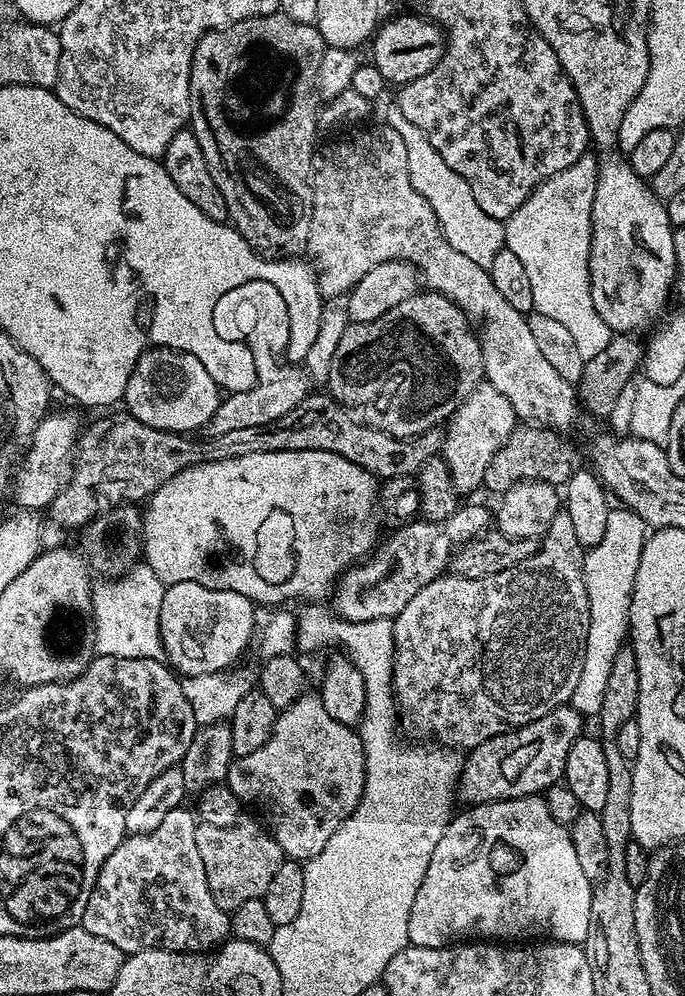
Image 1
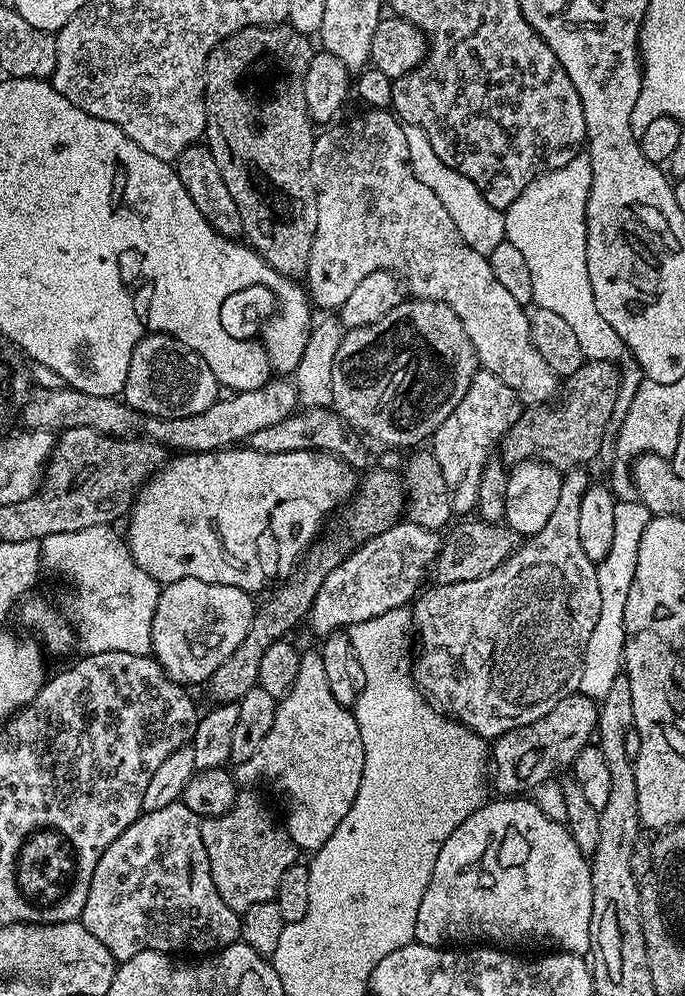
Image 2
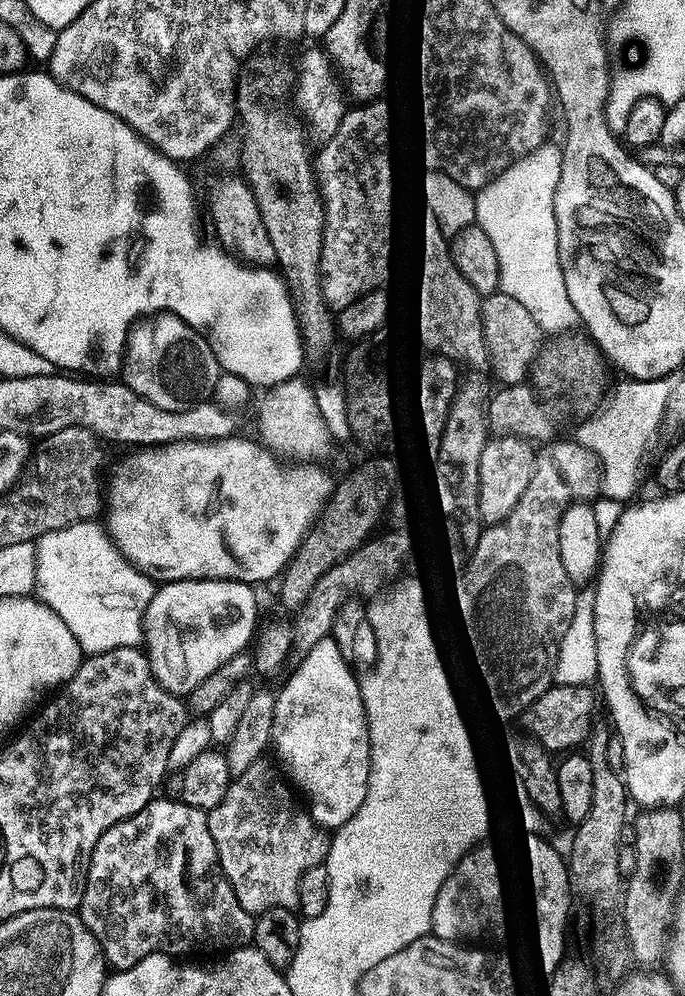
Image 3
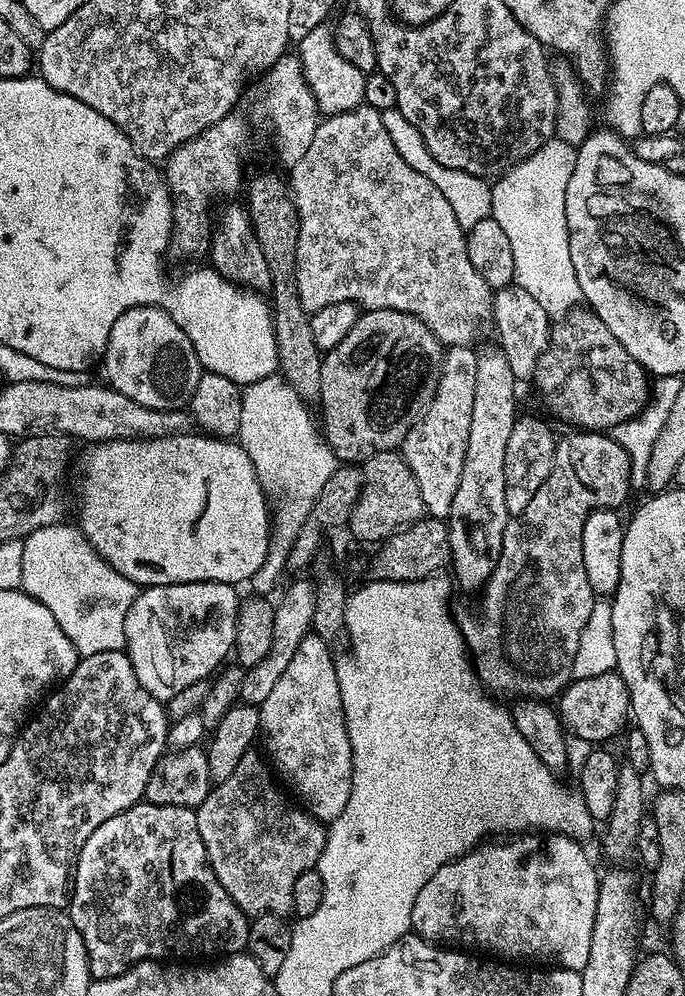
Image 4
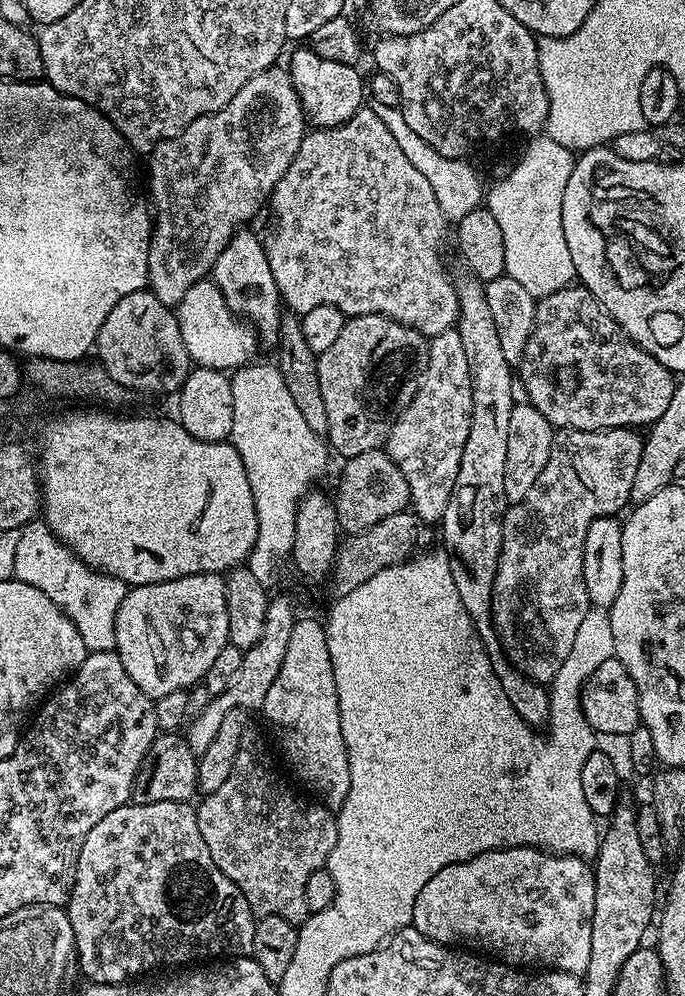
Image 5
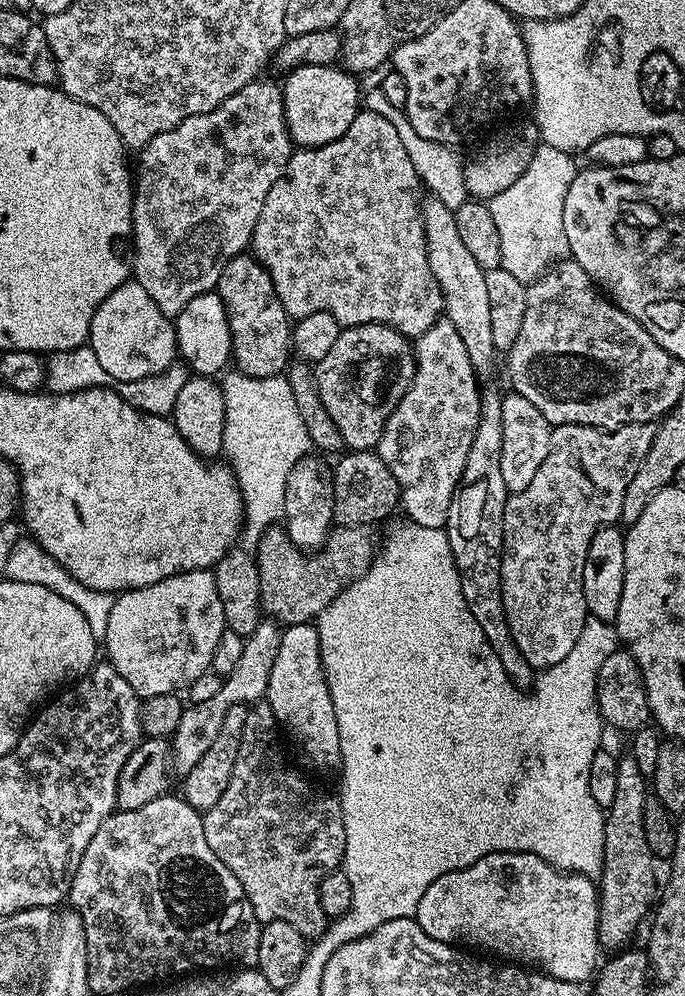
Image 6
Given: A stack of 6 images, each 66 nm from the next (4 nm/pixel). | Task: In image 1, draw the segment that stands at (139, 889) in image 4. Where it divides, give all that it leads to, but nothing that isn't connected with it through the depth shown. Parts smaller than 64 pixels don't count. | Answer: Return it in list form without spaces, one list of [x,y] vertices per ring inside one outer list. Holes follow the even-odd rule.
[[[186,809],[170,810],[152,832],[125,835],[114,854],[102,862],[80,919],[85,930],[114,942],[125,954],[147,948],[208,952],[229,939],[232,922],[210,894],[206,866],[202,866],[198,842],[194,842],[198,820]]]

